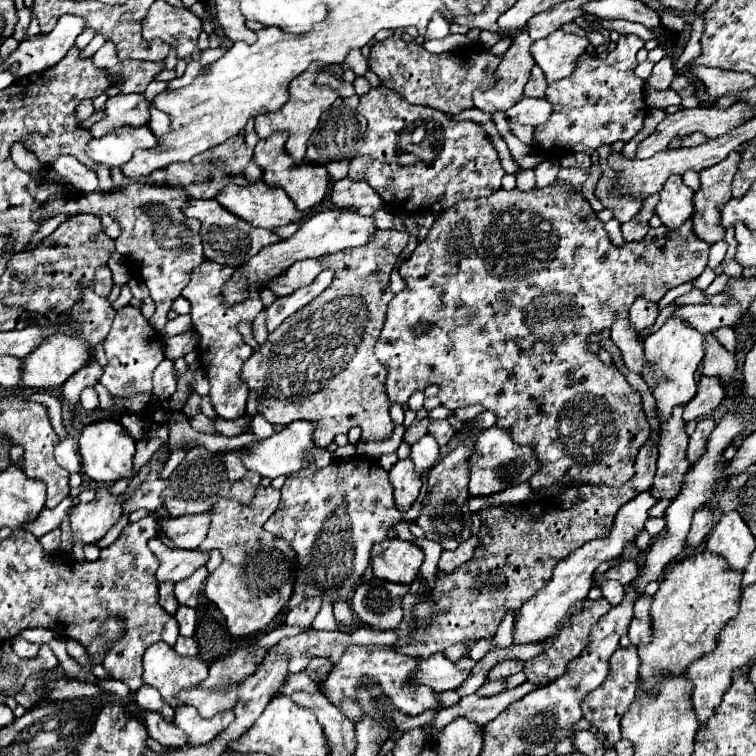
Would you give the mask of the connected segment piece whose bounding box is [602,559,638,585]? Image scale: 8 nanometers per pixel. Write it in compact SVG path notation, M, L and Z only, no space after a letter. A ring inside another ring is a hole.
M630 559L630 561L622 561L620 565L608 569L608 571L602 575L602 579L616 579L616 581L620 581L622 585L628 585L628 583L634 579L634 575L638 575L638 563L636 563L634 559Z

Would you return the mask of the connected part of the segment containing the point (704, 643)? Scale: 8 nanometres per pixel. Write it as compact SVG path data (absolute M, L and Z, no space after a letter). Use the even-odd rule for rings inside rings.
M698 551L686 559L682 559L680 563L676 563L670 573L666 573L660 591L654 595L654 603L652 603L652 641L638 645L638 657L642 661L640 665L640 683L646 681L646 677L650 675L682 675L690 663L694 663L696 659L700 659L702 655L714 651L716 647L716 637L718 631L726 625L726 621L730 621L736 613L738 613L738 599L742 595L742 573L738 571L726 571L726 567L722 567L722 559L718 559L718 555L710 555L708 551Z

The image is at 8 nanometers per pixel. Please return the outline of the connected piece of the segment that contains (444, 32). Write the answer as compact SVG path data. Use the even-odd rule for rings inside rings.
M434 15L432 21L430 21L430 25L428 25L428 31L426 31L424 39L426 41L430 41L430 39L444 39L444 37L450 35L448 27L450 25L446 23L446 19L442 19L442 15Z

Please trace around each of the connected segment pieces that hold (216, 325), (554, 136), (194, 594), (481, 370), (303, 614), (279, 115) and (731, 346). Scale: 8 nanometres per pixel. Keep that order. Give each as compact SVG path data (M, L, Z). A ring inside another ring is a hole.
M204 261L202 265L194 267L190 273L190 283L182 289L182 297L186 297L192 305L190 317L194 323L196 333L200 335L198 343L198 363L204 371L204 375L210 381L210 399L216 409L216 413L222 419L234 421L244 417L246 413L246 399L248 399L248 385L242 379L242 365L252 355L252 347L242 339L242 333L238 331L238 323L244 319L256 319L260 311L264 311L264 303L260 299L258 287L248 287L248 297L236 305L226 305L222 287L230 281L230 277L236 273L236 267L230 265L218 265L214 261Z
M620 35L616 49L608 57L598 61L588 53L580 55L576 69L570 77L560 79L546 89L546 97L552 103L552 115L546 123L534 129L530 147L538 147L556 157L564 157L576 151L592 155L598 147L614 141L630 141L644 123L648 113L644 103L644 81L634 75L638 65L636 53L644 47L644 41L636 35Z
M200 567L190 577L174 583L174 595L176 595L178 603L186 605L186 607L196 607L198 605L198 593L200 593L206 577L208 577L206 567Z
M568 185L547 186L528 191L518 188L509 191L500 189L486 198L463 199L446 211L442 211L436 217L428 237L422 243L418 243L412 257L400 265L398 271L408 287L402 293L394 295L394 299L388 303L386 323L384 323L384 329L376 343L376 357L380 363L384 363L384 367L388 371L386 393L392 403L404 405L414 391L424 391L430 383L432 385L436 383L442 389L438 393L438 397L444 407L460 409L460 407L468 407L468 405L482 405L486 411L496 413L496 417L498 417L496 427L510 431L510 437L514 443L528 445L534 451L540 471L534 473L528 483L534 493L542 493L542 495L546 495L546 491L558 495L558 493L564 493L570 485L584 485L584 483L588 483L588 485L622 485L622 483L626 483L626 479L630 479L630 475L634 475L634 455L648 441L648 435L650 435L648 421L642 413L640 395L626 383L624 375L616 369L616 365L604 365L596 353L590 353L588 337L594 333L600 333L602 329L612 327L614 319L628 319L630 305L638 297L658 303L666 295L668 289L682 285L690 279L696 279L708 263L708 247L710 245L694 235L690 219L684 221L684 225L680 229L668 229L664 225L660 225L656 229L650 227L648 235L642 241L632 241L632 243L624 243L622 247L616 247L610 241L608 233L604 231L604 223L596 217L596 213L590 211L588 201L583 198L582 194L576 193ZM476 206L498 207L492 213L492 209L486 211L486 207ZM418 323L424 323L426 329L416 331Z
M320 597L306 599L298 606L290 609L285 617L285 624L299 626L304 629L311 629L311 624L318 614L322 605Z
M312 63L312 67L308 71L304 71L302 75L298 75L290 83L290 101L282 109L278 109L278 111L274 111L270 115L260 115L258 119L254 119L254 131L258 133L260 139L266 139L274 131L286 131L288 133L288 141L286 141L284 149L294 159L294 163L302 163L304 153L306 153L306 143L308 143L310 135L314 133L314 129L318 127L322 113L338 99L338 95L330 87L318 87L316 85L316 75L320 71L330 71L330 73L338 75L338 77L342 77L342 69L338 65L318 67L318 63Z
M722 327L722 331L714 331L714 335L716 335L716 339L730 351L730 353L736 353L736 335L734 335L734 331L732 329L728 329L728 327Z

